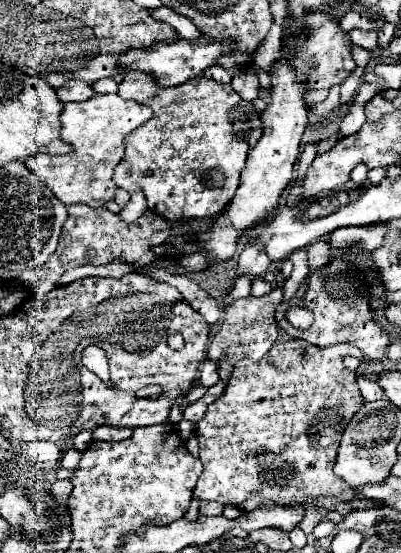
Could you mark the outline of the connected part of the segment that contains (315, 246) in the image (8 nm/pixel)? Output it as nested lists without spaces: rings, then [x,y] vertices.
[[[320,241],[320,243],[312,243],[312,247],[308,247],[308,269],[310,271],[318,271],[322,269],[330,259],[330,251],[328,251],[328,243]]]

